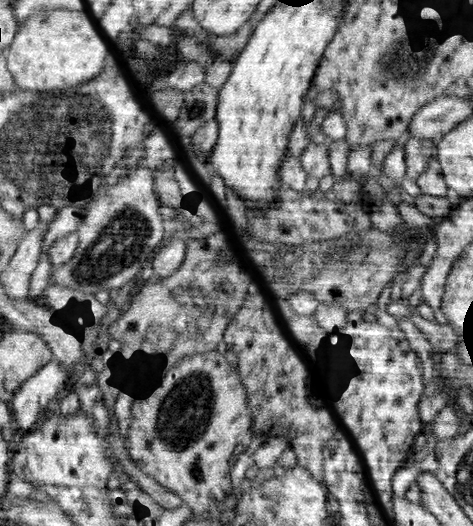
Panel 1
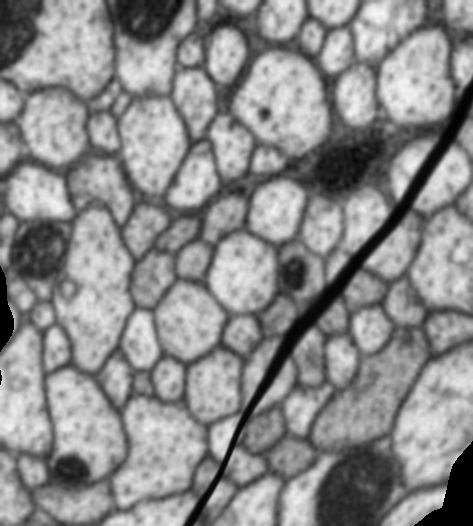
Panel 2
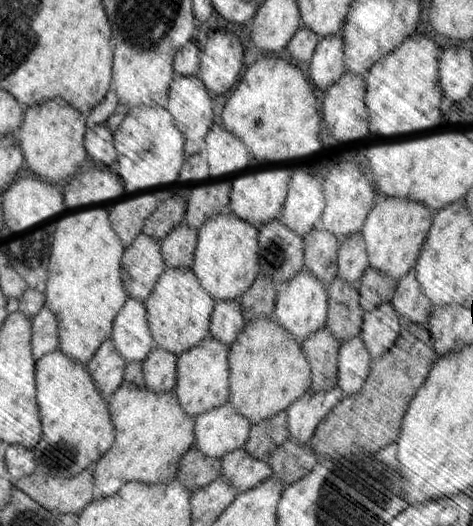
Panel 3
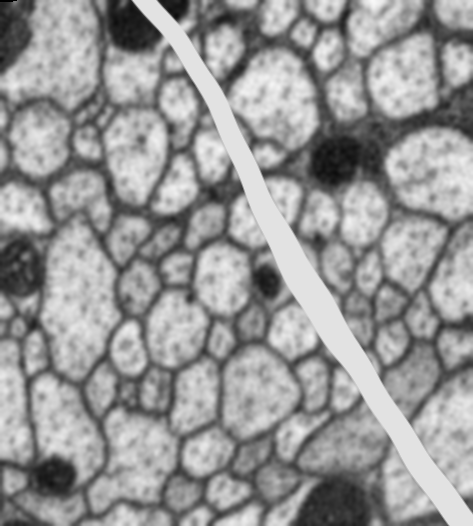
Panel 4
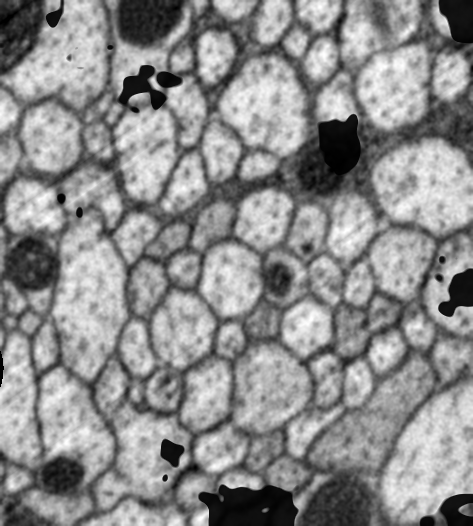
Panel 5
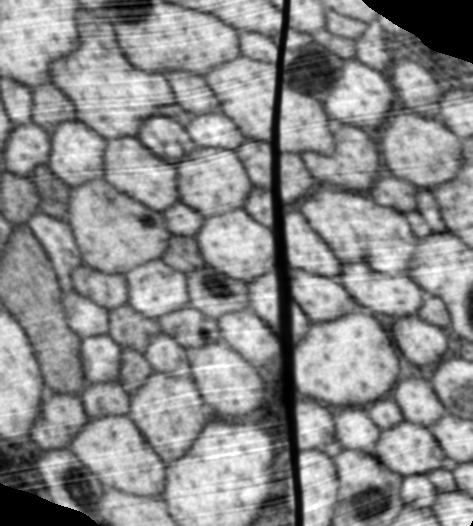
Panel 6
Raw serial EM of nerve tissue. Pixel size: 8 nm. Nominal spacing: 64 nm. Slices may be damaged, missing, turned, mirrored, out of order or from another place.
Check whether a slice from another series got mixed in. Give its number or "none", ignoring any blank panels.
1

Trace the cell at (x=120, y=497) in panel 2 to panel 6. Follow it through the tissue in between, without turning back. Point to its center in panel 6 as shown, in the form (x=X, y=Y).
(x=111, y=94)

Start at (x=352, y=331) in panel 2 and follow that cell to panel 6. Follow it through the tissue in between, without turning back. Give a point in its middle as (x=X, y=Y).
(x=101, y=360)

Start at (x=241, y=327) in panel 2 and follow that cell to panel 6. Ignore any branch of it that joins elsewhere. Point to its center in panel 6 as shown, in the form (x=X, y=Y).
(x=182, y=220)

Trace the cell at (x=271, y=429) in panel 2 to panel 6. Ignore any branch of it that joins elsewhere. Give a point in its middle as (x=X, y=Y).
(x=53, y=192)

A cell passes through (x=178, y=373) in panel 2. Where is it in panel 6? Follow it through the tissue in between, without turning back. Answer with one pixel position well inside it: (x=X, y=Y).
(x=158, y=128)

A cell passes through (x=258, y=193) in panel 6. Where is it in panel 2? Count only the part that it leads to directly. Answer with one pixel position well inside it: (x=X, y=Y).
(x=191, y=261)

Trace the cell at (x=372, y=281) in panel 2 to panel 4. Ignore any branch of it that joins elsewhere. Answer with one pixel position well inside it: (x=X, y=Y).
(x=387, y=303)

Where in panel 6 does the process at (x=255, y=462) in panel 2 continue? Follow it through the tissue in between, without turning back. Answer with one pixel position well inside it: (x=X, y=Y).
(x=26, y=145)

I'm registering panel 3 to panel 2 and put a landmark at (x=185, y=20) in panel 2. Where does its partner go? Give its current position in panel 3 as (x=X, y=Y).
(x=181, y=24)

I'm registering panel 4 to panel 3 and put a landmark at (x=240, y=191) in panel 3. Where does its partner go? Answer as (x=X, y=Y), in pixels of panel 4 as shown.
(x=235, y=213)

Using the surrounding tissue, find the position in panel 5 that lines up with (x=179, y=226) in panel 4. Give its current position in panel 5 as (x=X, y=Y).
(x=187, y=221)

